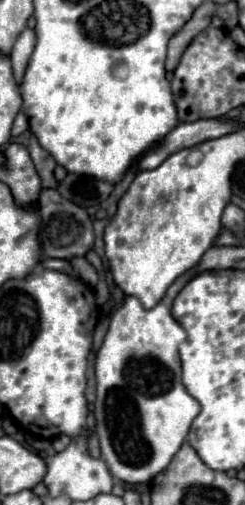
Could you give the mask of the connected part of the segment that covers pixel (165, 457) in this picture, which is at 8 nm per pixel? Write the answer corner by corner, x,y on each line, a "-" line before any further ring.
199,267
181,275
153,309
145,309
139,299
127,297
111,315
111,325
97,353
95,377
97,399
95,419
101,457
113,477
129,483
149,483
167,467
187,437
193,419
199,415
199,403
187,395
181,383
179,345
185,341
183,327
171,317
171,301
185,283
199,273

